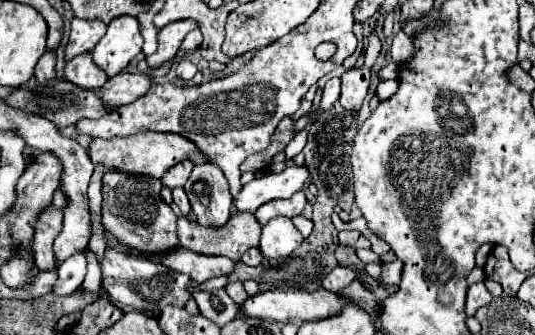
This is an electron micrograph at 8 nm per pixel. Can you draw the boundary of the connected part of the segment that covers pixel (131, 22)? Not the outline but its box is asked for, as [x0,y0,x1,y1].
[91,17,143,77]

